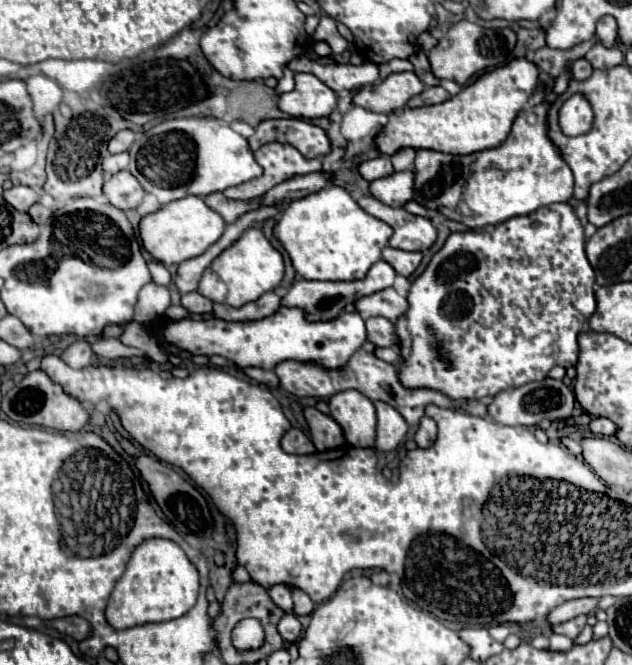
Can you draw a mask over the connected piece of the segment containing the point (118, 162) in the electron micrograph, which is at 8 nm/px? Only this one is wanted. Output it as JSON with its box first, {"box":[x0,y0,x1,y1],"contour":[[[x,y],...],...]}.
{"box":[103,153,129,175],"contour":[[[119,153],[119,155],[109,155],[105,161],[103,161],[103,171],[105,175],[115,175],[123,169],[127,169],[129,165],[129,153]]]}

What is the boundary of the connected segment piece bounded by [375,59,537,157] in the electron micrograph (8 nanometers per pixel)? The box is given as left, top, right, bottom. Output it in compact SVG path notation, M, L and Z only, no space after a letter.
M513 59L511 63L507 63L503 67L497 67L489 73L483 73L477 81L463 87L461 93L447 99L445 103L425 105L425 107L417 107L417 109L405 107L403 115L391 113L387 125L381 127L381 131L375 137L375 147L383 155L389 155L389 157L395 155L401 149L407 149L407 147L411 147L415 151L417 149L433 149L433 151L451 153L451 155L469 155L469 153L477 153L477 151L483 151L483 149L497 147L507 137L515 115L527 103L527 99L535 91L535 85L537 85L537 67L527 59Z

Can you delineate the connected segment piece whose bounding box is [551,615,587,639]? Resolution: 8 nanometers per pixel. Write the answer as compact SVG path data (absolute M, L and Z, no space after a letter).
M579 615L579 617L573 617L573 619L565 621L565 623L551 625L551 631L553 633L561 633L561 635L565 635L569 639L575 639L579 635L579 631L585 627L585 623L587 623L587 617L585 615Z

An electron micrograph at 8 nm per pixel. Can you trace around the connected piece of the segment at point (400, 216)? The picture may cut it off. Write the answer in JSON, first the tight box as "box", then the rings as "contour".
{"box":[359,195,437,251],"contour":[[[365,195],[359,199],[359,205],[369,215],[385,221],[389,227],[393,227],[393,235],[389,239],[389,245],[401,251],[425,251],[429,249],[435,239],[437,231],[433,223],[425,217],[417,217],[407,213],[405,209],[395,209],[389,205],[383,205],[371,195]]]}

